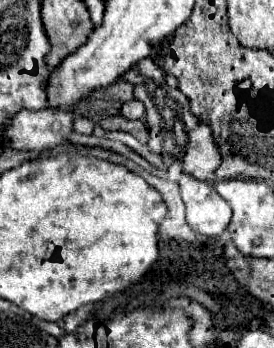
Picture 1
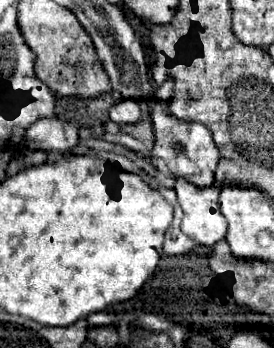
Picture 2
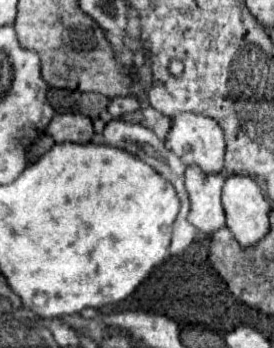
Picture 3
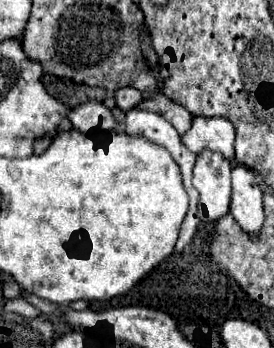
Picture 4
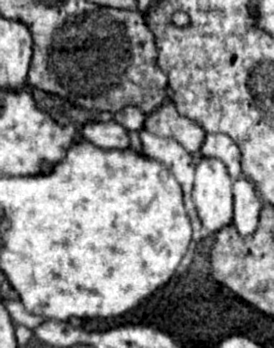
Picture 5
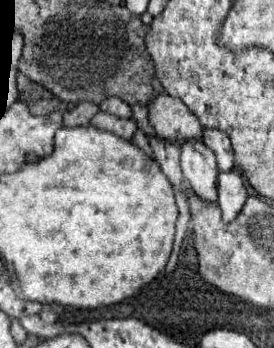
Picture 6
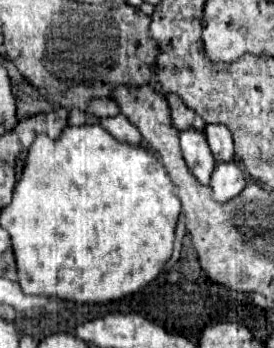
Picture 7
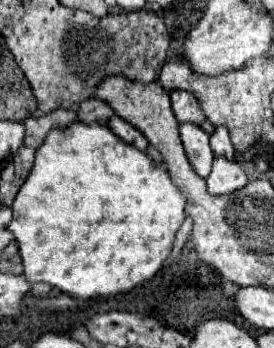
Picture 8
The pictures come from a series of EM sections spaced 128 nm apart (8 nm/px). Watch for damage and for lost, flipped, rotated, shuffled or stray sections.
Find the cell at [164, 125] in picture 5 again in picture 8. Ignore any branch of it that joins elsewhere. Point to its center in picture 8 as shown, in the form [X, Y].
[186, 108]

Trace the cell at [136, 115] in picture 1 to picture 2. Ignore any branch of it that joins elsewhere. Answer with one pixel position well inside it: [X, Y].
[128, 112]

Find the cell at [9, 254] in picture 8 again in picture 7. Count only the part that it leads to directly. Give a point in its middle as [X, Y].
[6, 267]

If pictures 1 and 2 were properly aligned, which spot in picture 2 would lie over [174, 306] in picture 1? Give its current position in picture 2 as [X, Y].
[172, 313]

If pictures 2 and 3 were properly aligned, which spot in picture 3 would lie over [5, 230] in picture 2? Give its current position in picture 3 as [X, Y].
[8, 222]

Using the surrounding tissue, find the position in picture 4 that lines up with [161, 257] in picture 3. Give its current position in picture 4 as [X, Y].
[166, 250]

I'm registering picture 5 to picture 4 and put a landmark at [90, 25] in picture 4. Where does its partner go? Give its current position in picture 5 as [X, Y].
[92, 43]

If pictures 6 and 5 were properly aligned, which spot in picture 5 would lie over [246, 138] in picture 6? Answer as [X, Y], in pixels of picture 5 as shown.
[255, 144]

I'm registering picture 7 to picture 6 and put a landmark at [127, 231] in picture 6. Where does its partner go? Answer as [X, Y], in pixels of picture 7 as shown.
[128, 229]

